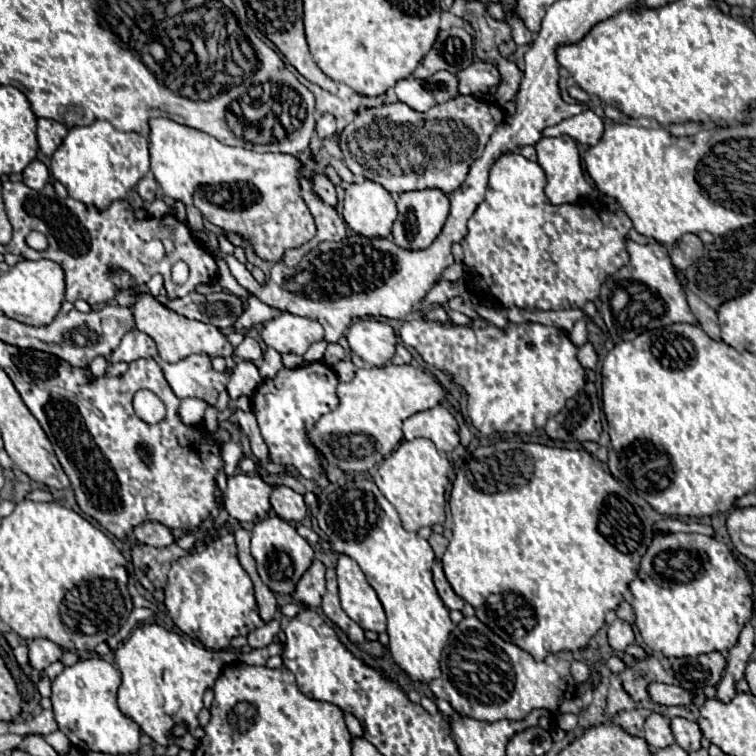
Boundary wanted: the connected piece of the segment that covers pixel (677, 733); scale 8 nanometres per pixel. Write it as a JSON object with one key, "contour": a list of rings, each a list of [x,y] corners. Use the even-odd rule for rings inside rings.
{"contour":[[[672,718],[670,720],[670,728],[672,728],[676,744],[682,746],[686,752],[692,752],[692,750],[700,748],[702,732],[700,732],[696,722],[686,720],[686,718]]]}

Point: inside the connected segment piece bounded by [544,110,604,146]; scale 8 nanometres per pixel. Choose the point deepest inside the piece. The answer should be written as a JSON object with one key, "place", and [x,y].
{"place":[586,128]}

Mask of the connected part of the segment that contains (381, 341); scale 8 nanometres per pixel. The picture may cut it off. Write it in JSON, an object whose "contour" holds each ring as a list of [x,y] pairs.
{"contour":[[[376,318],[358,320],[354,326],[350,326],[346,338],[352,352],[372,366],[382,366],[394,356],[396,334],[392,326],[378,322]]]}

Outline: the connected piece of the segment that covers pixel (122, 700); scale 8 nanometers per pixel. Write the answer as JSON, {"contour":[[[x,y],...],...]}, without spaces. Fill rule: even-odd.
{"contour":[[[158,624],[136,628],[130,638],[116,648],[114,656],[118,670],[122,670],[122,684],[116,694],[122,714],[134,720],[154,742],[162,746],[176,744],[186,750],[194,750],[198,744],[196,726],[198,712],[204,706],[204,690],[214,684],[226,664],[238,660],[236,650],[206,650]]]}

